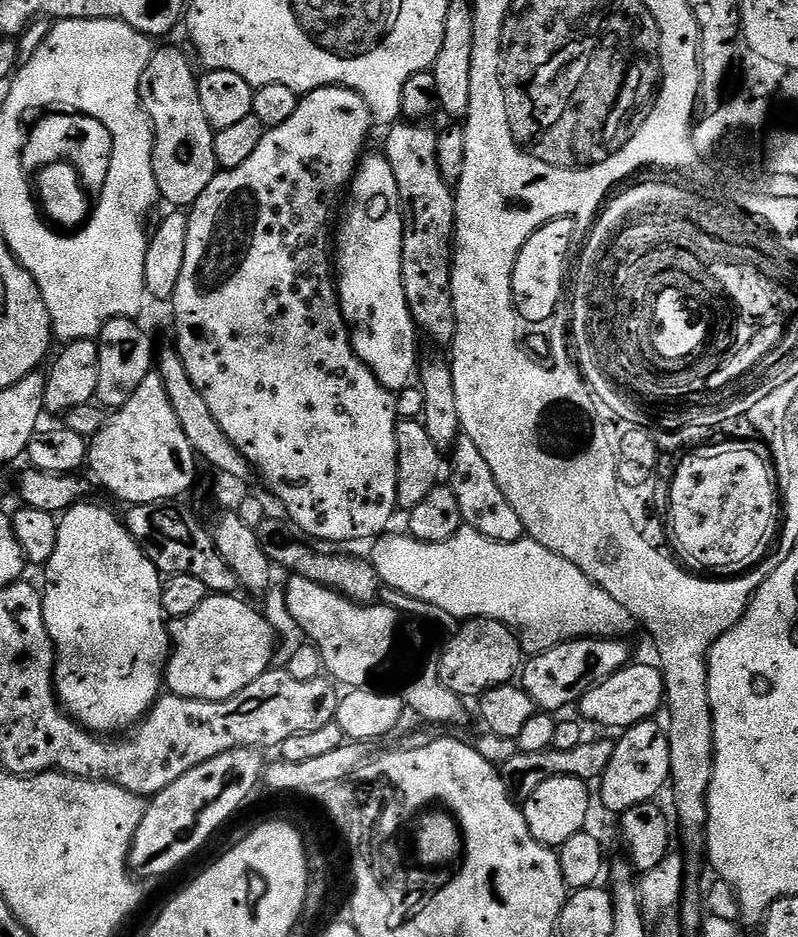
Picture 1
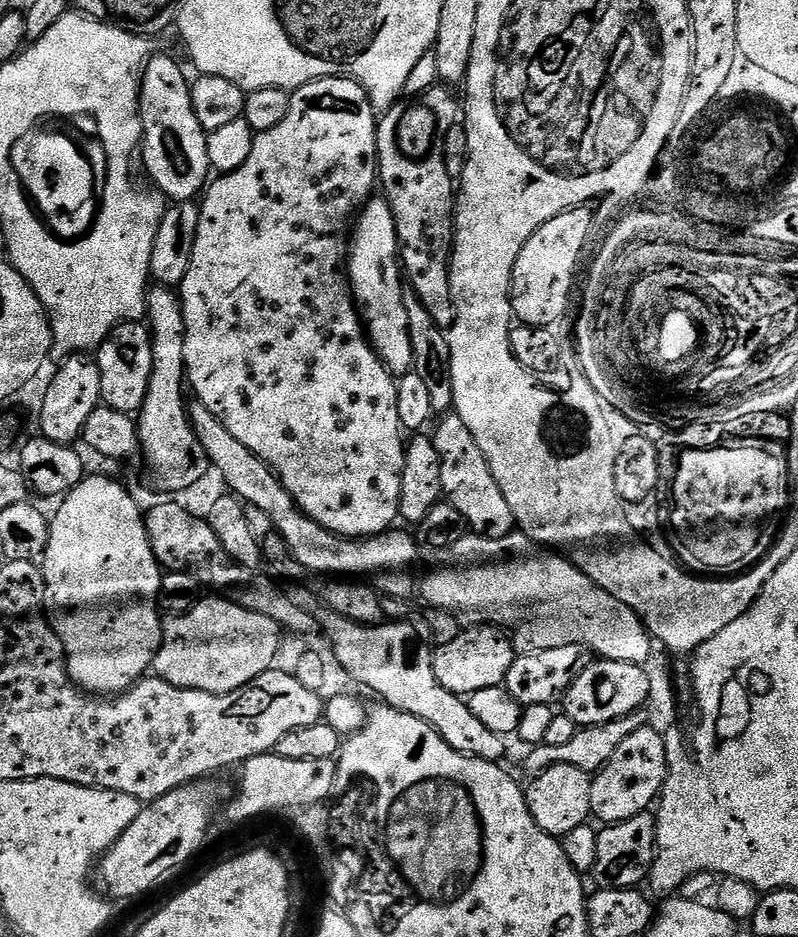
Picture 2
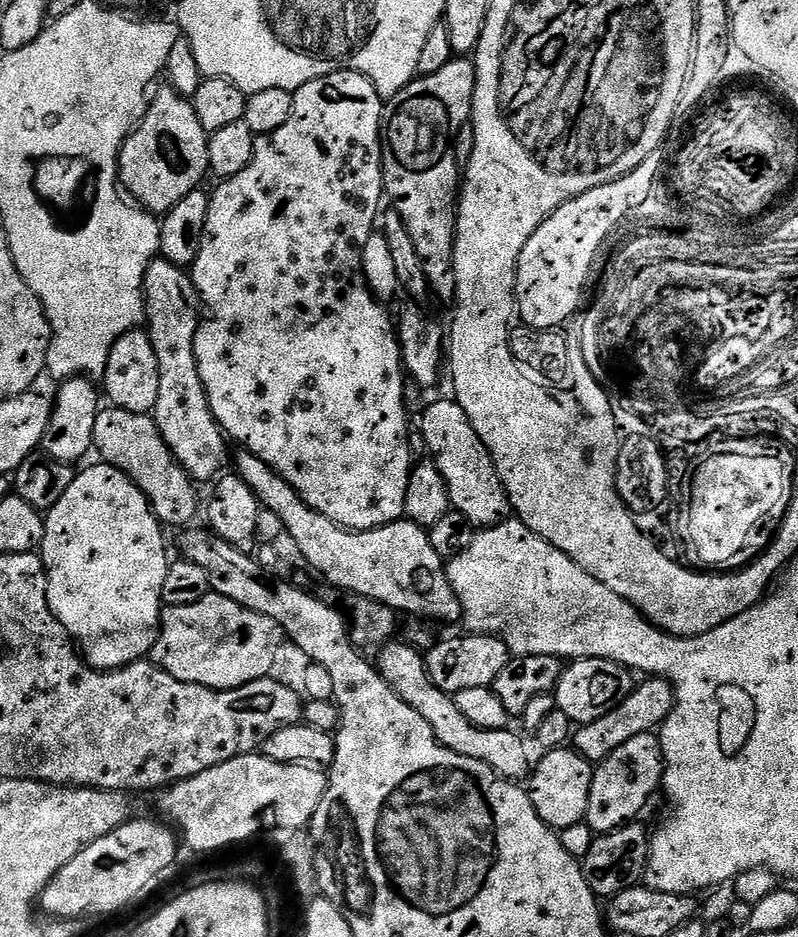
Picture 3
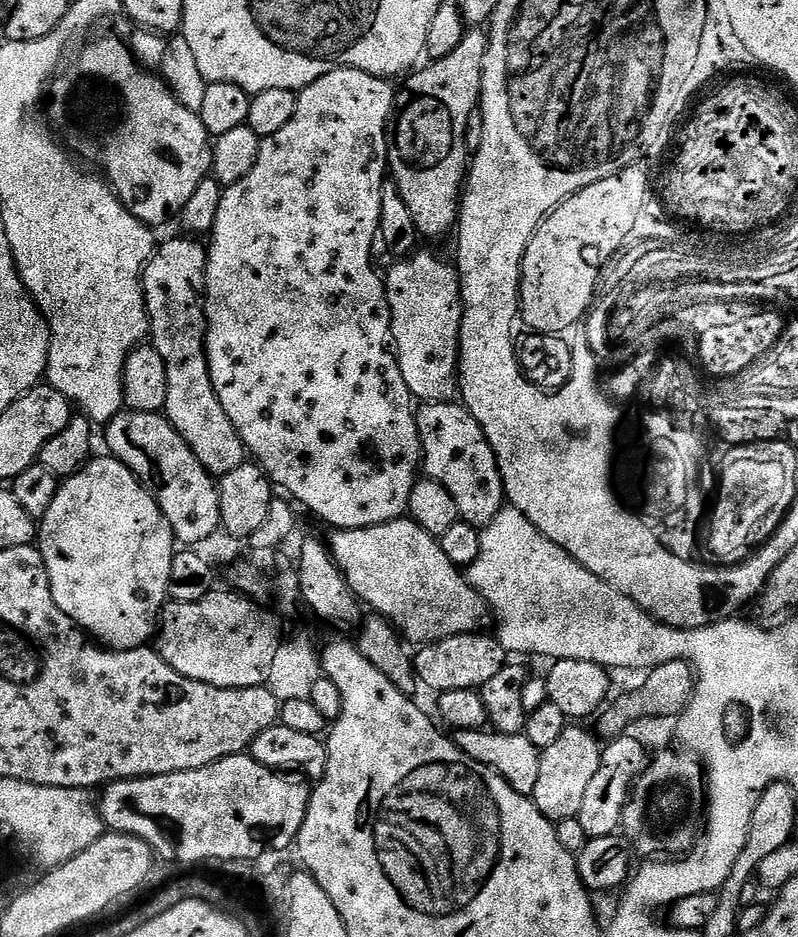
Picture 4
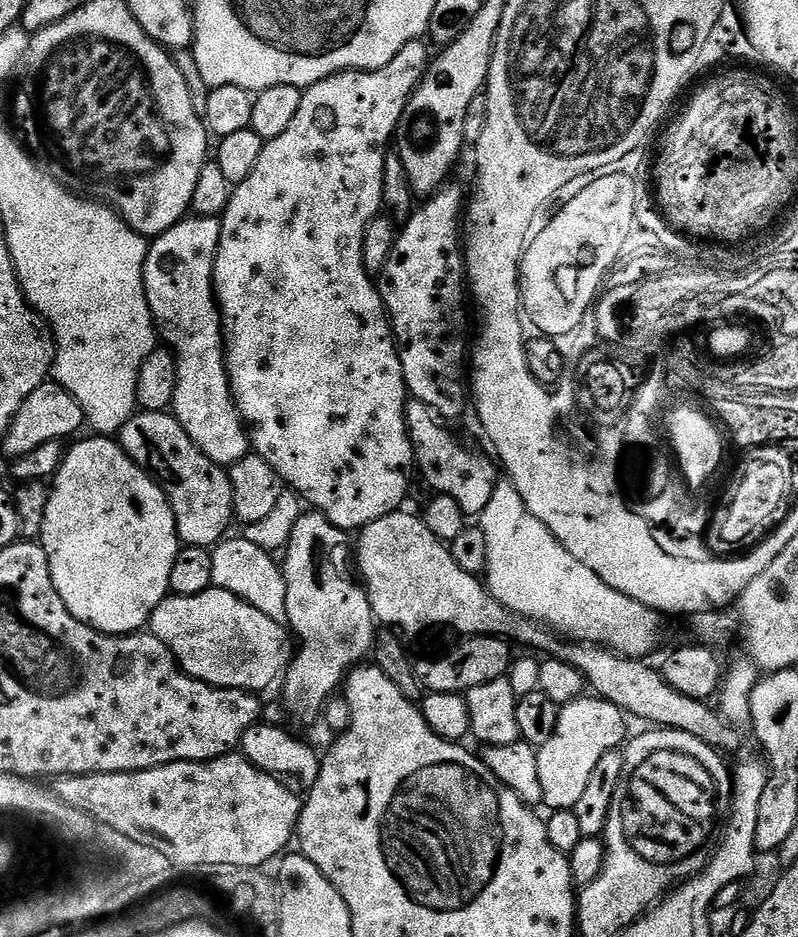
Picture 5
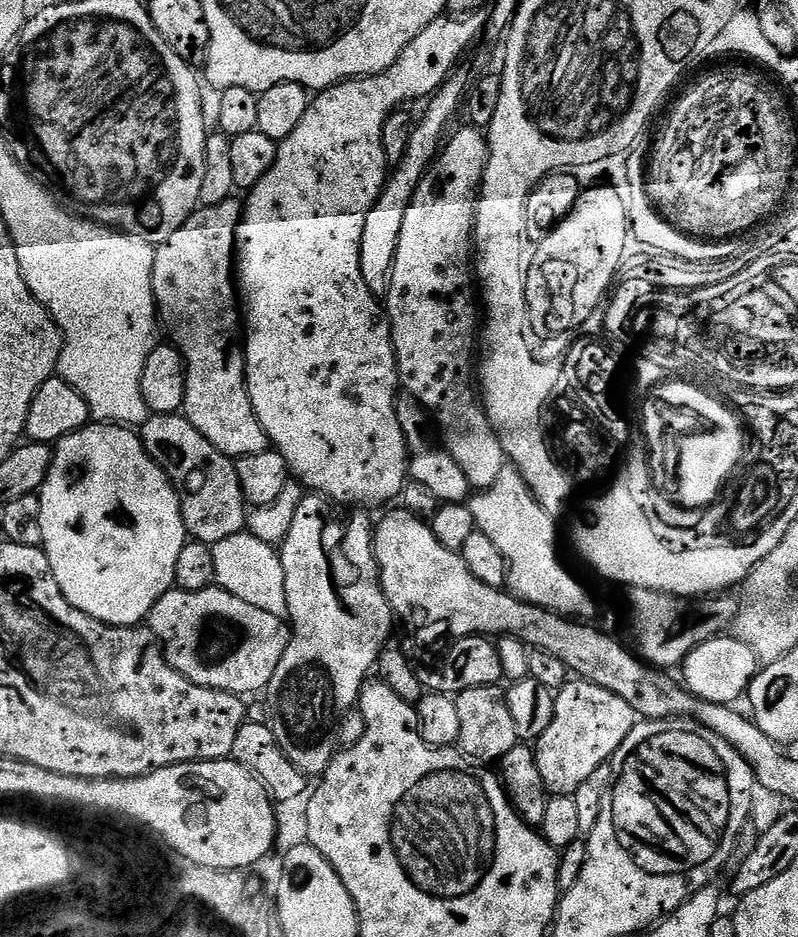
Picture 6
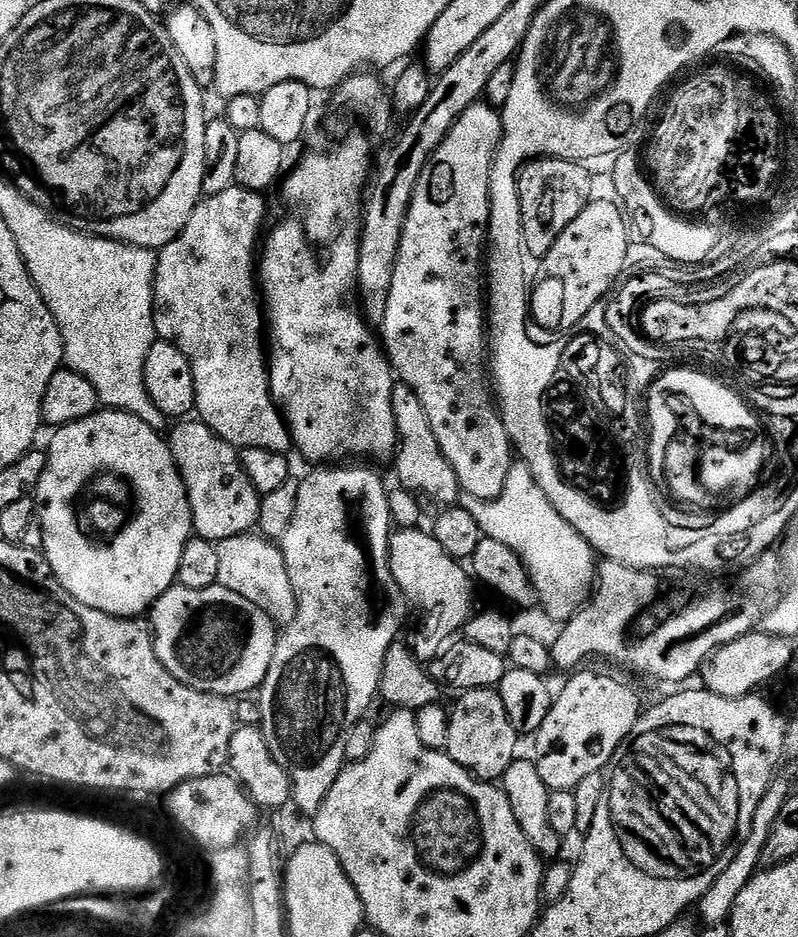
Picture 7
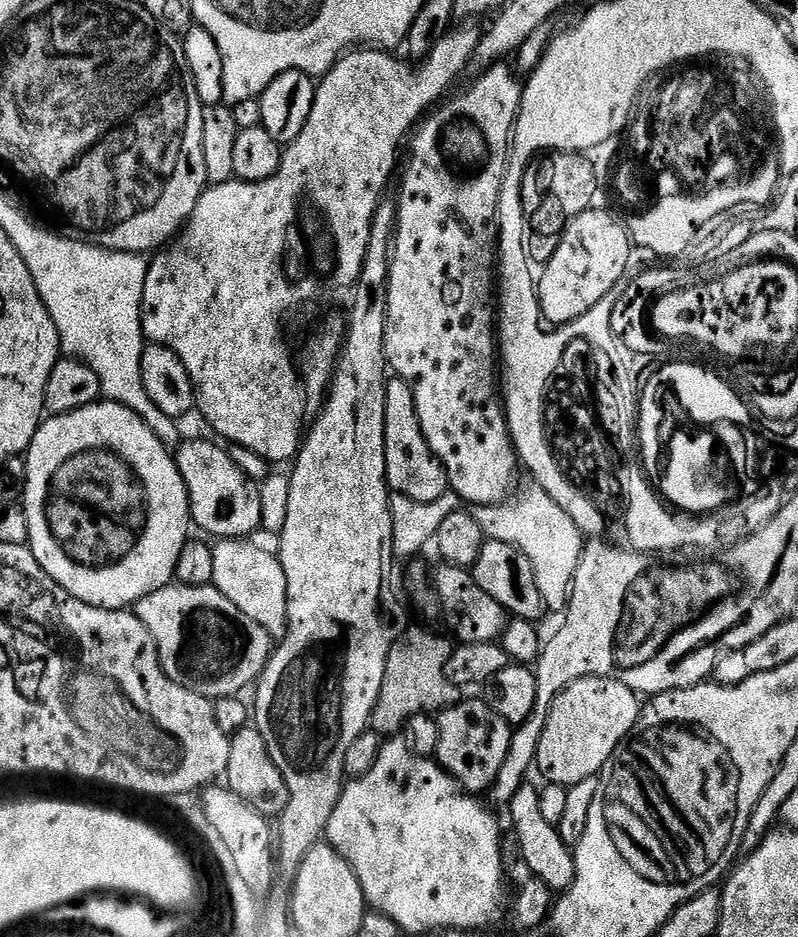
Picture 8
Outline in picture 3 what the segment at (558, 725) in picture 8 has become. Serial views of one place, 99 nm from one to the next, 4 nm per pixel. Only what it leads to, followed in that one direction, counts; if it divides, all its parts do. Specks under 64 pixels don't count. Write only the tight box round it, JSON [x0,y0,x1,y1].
[526,746,593,830]

